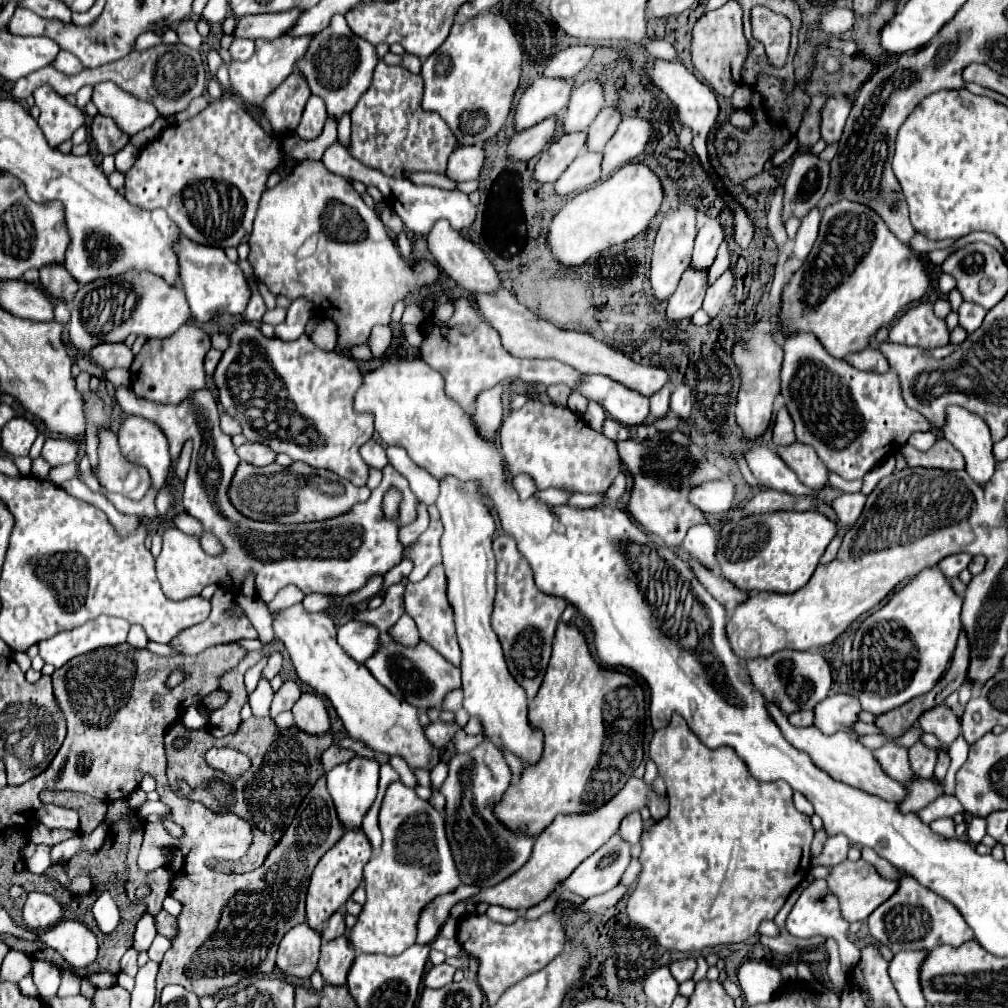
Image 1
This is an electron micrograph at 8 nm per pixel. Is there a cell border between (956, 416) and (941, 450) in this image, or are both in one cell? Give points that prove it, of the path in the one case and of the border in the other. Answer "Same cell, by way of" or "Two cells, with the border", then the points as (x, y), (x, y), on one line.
Two cells, with the border (939, 436), (946, 438), (961, 452), (965, 459), (965, 469)

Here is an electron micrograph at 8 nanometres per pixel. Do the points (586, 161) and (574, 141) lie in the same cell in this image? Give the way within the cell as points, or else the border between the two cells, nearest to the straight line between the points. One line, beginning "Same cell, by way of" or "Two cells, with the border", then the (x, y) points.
Two cells, with the border (554, 183), (563, 175), (569, 164), (581, 152), (586, 150)

